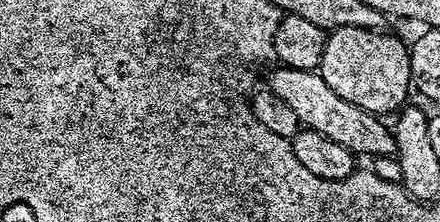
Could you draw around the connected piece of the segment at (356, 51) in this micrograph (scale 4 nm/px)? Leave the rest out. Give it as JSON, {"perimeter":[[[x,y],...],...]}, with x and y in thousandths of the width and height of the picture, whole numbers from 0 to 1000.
{"perimeter":[[[827,126],[761,131],[743,162],[723,306],[759,419],[855,523],[902,505],[925,459],[927,401],[932,419],[936,392],[930,216],[905,171],[877,153],[866,135]]]}

